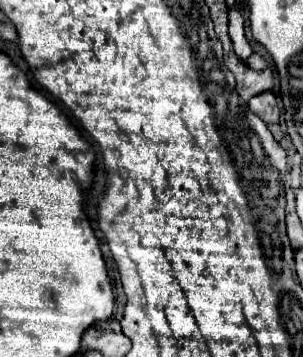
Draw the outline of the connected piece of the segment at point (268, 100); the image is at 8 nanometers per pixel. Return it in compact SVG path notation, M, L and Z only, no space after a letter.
M263 91L261 95L255 95L255 97L249 101L249 109L251 109L253 113L257 113L267 125L277 123L279 117L281 117L277 99L275 99L275 95L273 95L271 91Z

